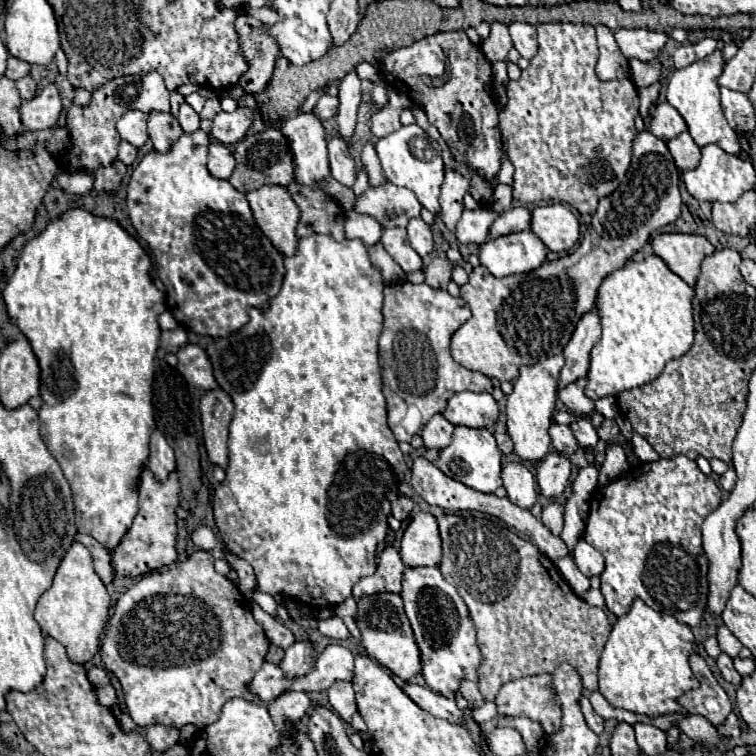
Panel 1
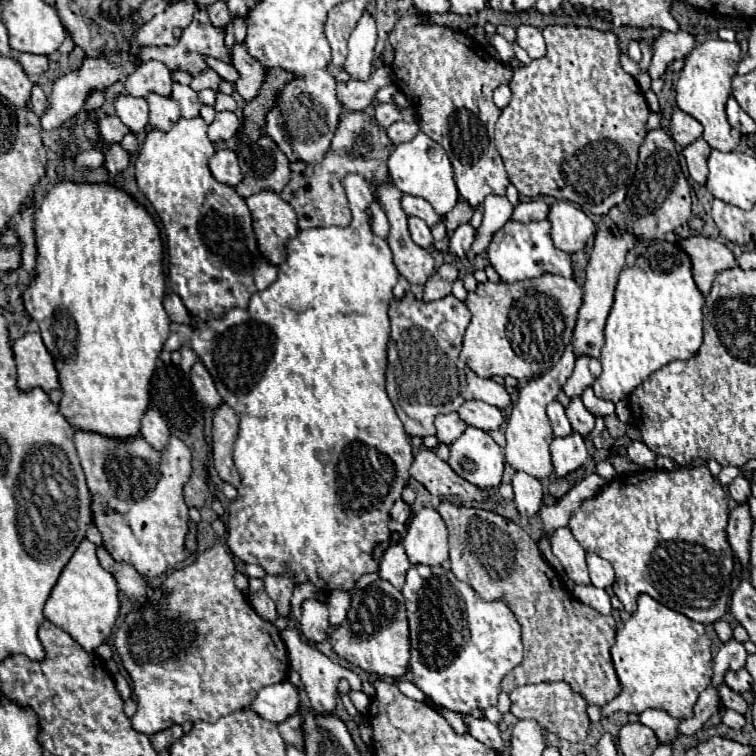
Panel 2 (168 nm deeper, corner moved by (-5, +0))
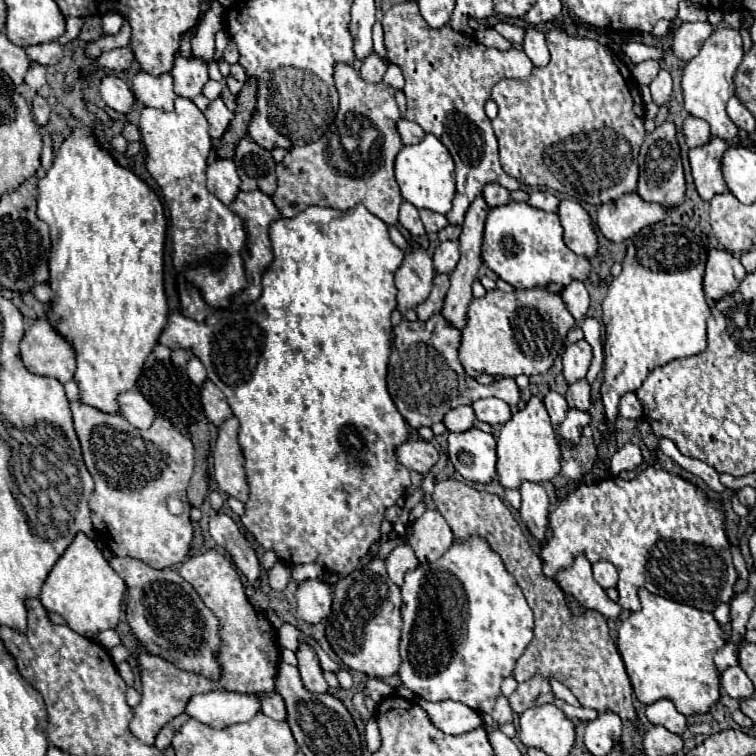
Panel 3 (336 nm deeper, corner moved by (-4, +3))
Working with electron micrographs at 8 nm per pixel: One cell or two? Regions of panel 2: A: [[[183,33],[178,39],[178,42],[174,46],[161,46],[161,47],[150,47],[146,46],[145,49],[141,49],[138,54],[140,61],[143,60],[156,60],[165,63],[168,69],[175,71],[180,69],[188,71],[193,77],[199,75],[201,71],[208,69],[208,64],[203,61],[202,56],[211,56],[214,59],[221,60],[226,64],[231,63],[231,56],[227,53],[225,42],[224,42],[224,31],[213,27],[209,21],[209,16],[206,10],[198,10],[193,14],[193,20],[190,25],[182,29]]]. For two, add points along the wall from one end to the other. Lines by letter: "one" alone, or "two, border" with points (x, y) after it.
A: one

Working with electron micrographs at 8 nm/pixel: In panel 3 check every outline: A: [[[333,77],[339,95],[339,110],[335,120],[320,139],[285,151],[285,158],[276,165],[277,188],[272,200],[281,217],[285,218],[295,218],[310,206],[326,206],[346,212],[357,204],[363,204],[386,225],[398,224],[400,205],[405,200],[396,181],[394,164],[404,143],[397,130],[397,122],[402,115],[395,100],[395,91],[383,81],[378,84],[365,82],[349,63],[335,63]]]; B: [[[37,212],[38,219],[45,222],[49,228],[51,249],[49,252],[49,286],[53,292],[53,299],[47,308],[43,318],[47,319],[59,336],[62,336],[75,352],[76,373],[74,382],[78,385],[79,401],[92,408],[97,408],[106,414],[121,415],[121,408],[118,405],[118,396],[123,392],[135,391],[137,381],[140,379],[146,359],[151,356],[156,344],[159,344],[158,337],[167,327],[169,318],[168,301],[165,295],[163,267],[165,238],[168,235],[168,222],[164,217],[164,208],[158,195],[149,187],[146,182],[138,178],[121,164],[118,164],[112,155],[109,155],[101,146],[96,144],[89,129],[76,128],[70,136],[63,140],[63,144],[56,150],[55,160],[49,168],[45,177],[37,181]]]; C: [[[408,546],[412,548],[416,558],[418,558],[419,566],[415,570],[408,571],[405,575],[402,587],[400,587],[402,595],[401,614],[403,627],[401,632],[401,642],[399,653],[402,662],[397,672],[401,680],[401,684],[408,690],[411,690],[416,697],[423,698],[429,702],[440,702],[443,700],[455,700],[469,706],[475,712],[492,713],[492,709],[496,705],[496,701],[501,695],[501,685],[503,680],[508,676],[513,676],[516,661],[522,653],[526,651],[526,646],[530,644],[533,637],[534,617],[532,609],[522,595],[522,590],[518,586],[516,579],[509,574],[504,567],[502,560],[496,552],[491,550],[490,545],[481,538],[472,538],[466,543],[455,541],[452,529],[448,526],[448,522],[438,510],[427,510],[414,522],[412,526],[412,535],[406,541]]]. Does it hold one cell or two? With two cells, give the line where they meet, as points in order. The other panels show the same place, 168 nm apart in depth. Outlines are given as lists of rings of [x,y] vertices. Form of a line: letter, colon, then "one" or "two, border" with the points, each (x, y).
A: one
B: one
C: two, border (454, 540), (449, 548), (437, 559), (430, 563), (419, 563)

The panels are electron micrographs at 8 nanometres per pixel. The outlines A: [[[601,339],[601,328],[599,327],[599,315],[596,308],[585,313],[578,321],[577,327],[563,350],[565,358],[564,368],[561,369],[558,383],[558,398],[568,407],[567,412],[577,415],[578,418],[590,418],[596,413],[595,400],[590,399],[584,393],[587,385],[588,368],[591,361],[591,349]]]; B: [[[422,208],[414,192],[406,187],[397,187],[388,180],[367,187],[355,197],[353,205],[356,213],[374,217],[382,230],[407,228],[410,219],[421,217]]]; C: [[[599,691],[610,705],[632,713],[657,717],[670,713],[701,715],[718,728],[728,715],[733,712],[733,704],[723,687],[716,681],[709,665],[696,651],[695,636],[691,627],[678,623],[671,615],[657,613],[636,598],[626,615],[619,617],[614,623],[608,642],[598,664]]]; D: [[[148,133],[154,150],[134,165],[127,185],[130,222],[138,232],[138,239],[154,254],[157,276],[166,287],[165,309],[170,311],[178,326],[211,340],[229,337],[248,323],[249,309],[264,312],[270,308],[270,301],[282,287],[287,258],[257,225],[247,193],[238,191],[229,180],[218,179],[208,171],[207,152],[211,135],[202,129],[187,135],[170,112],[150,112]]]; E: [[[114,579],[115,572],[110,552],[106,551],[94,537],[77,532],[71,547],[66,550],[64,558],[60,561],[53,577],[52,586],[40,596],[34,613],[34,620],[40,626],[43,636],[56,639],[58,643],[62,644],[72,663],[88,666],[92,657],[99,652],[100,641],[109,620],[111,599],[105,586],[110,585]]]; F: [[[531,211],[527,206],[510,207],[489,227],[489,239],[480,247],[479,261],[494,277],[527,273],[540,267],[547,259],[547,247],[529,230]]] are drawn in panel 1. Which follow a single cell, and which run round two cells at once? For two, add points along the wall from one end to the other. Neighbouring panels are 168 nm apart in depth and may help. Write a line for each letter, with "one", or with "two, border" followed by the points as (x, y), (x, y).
A: two, border (586, 378), (577, 378), (559, 389)
B: one
C: two, border (695, 651), (688, 657), (688, 663), (698, 685), (686, 690), (676, 700), (681, 711)
D: two, border (184, 133), (165, 153), (154, 150)
E: two, border (73, 542), (80, 542), (87, 548), (95, 573), (105, 585)
F: two, border (528, 230), (510, 232), (495, 238), (489, 238)

